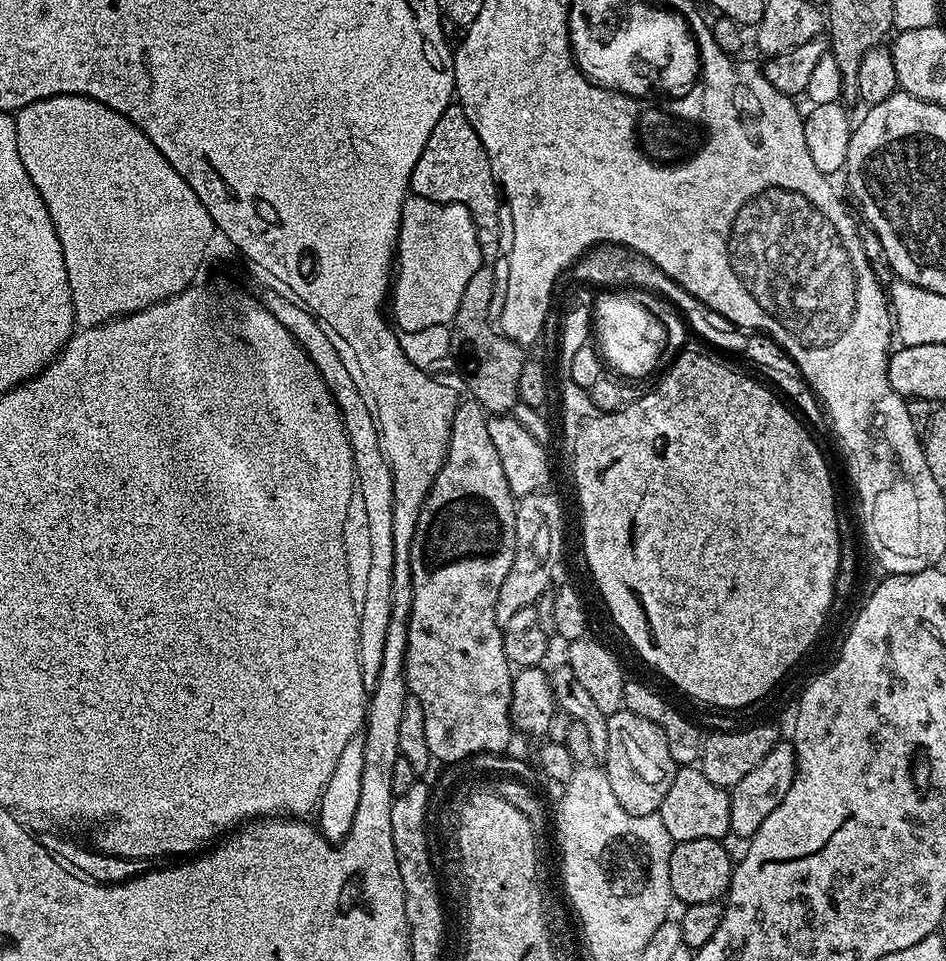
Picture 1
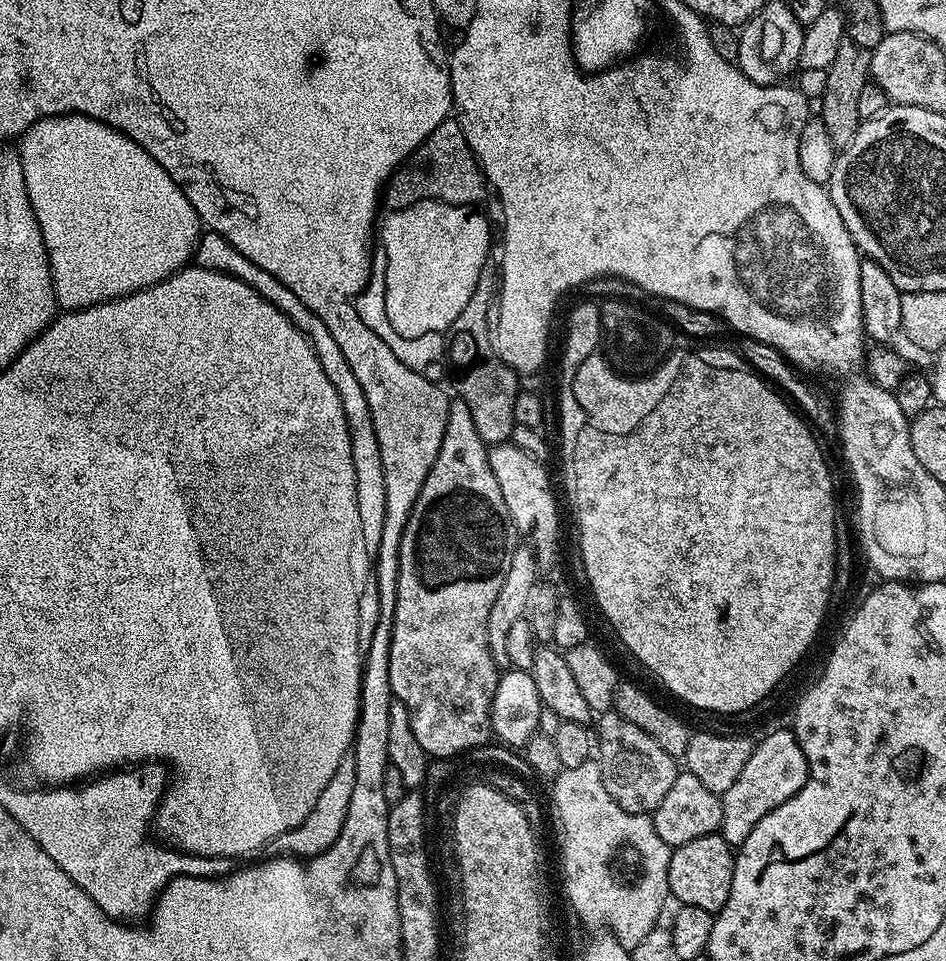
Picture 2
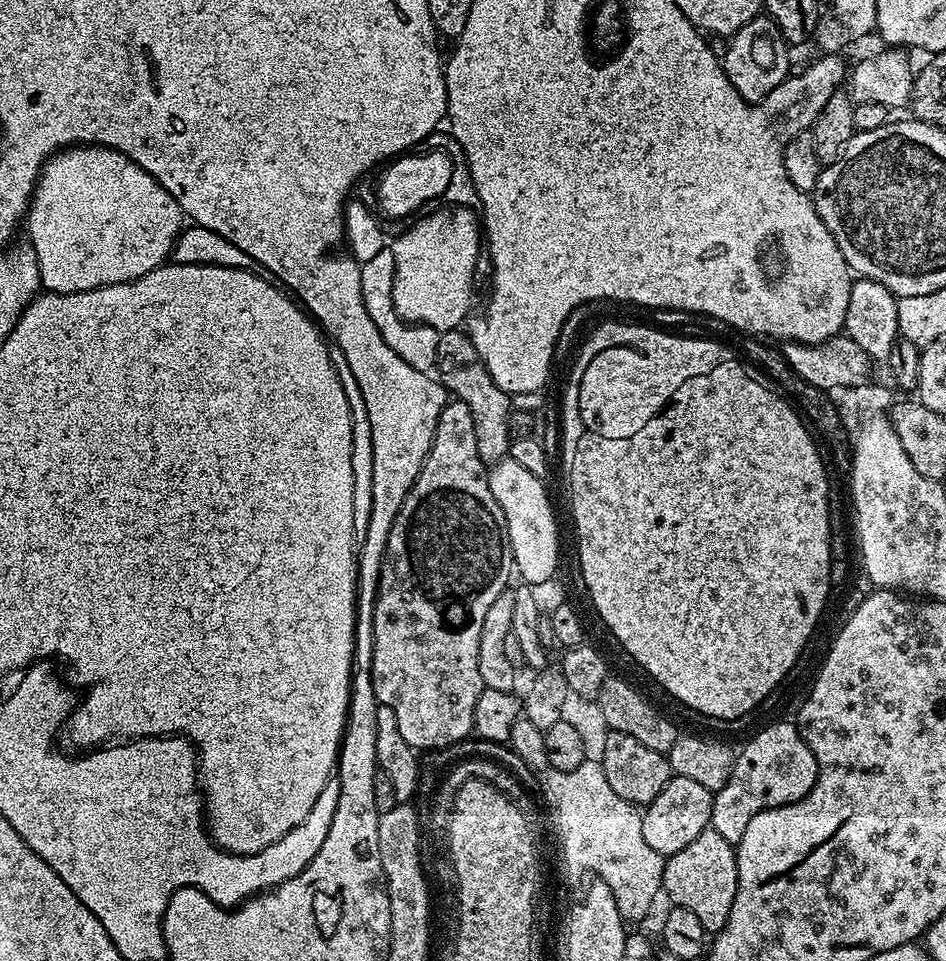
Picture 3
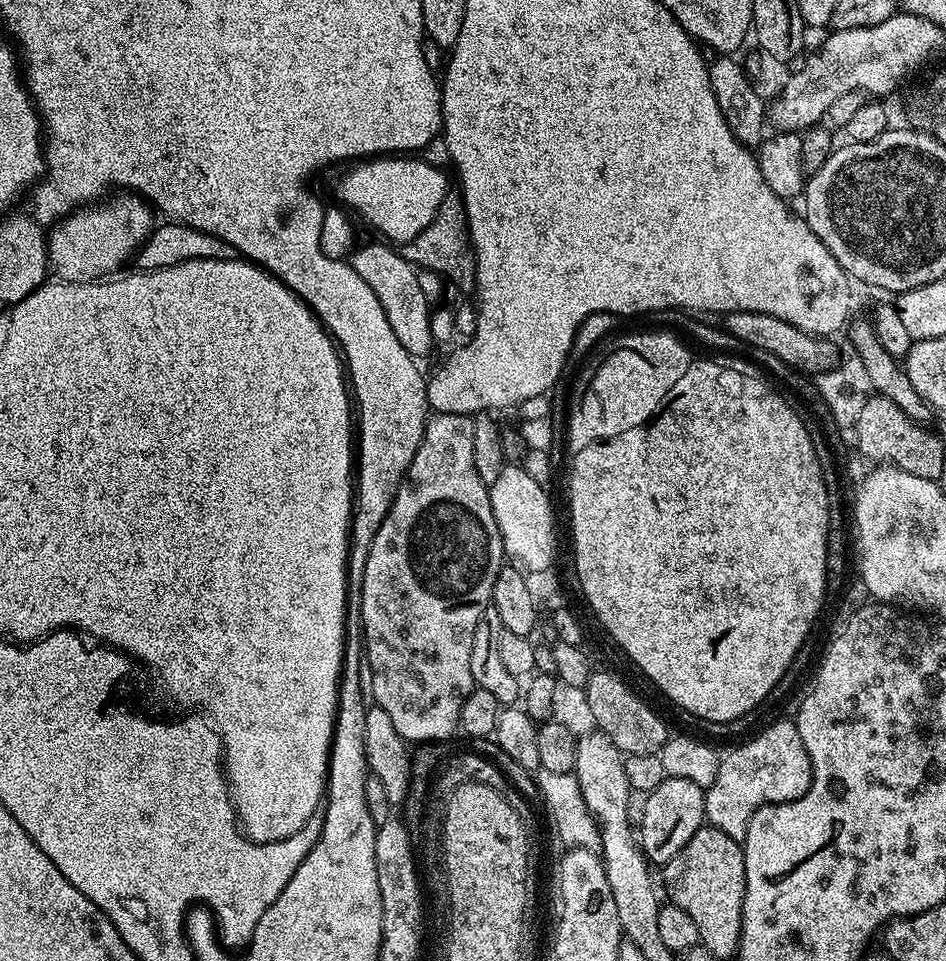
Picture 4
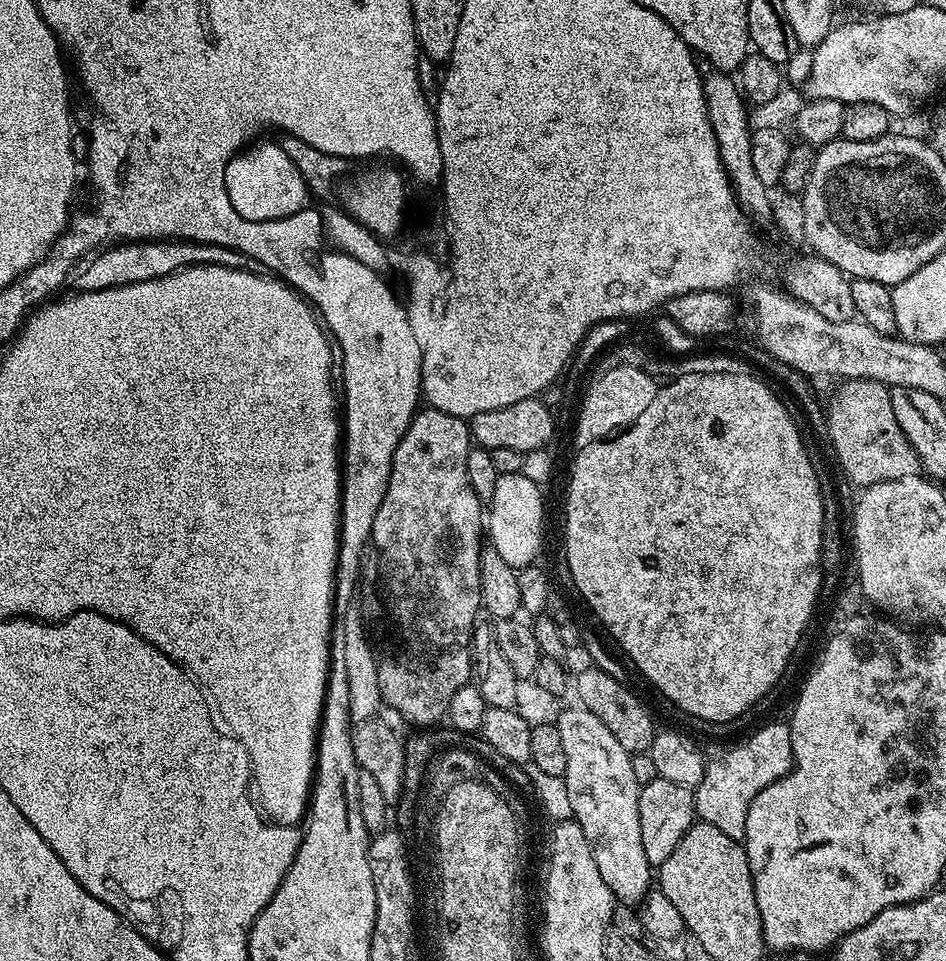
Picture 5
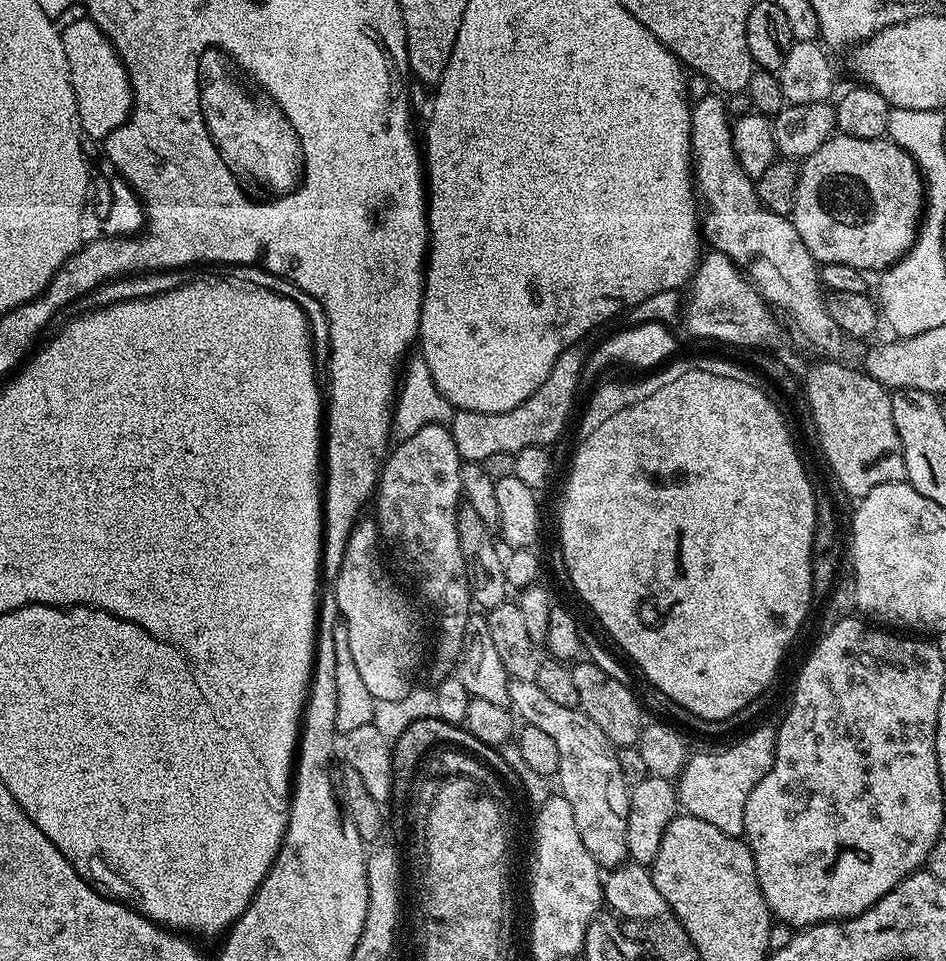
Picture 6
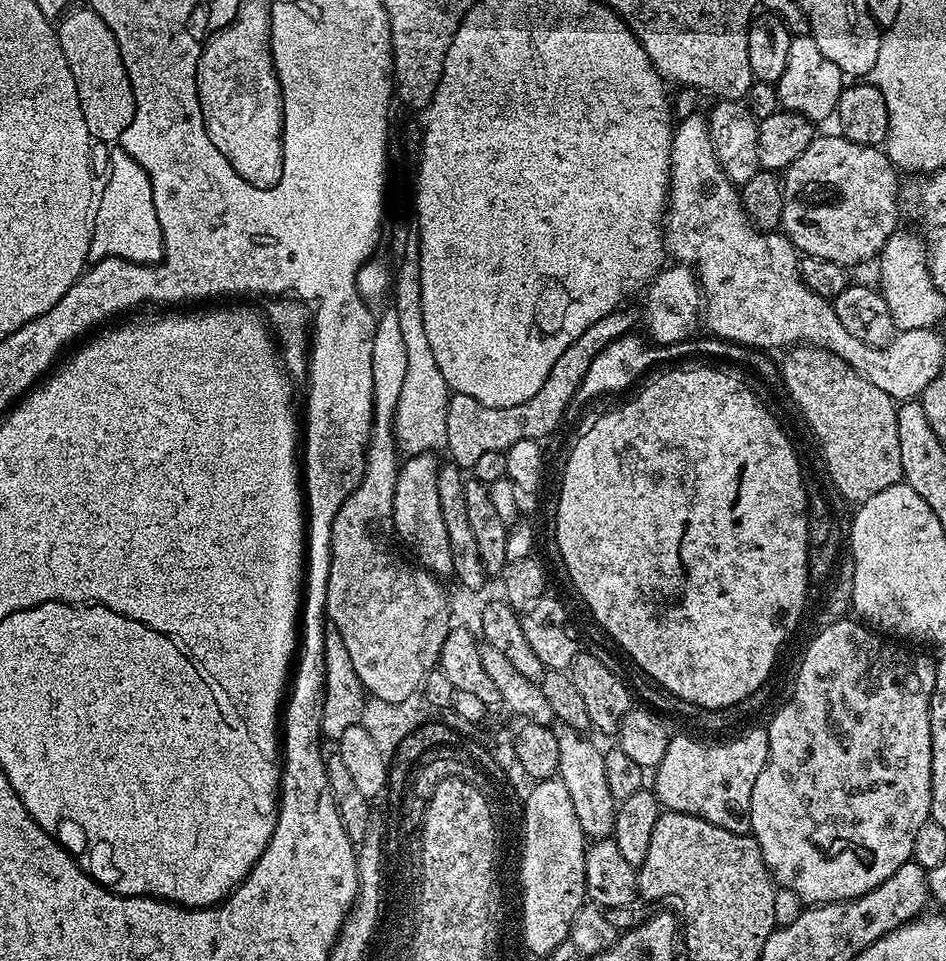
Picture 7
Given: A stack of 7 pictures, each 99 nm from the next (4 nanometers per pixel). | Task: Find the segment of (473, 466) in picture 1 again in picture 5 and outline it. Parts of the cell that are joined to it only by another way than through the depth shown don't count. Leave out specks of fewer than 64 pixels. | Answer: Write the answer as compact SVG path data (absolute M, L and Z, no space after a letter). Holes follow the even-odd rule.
M424 406L412 417L410 426L398 442L398 450L392 455L390 482L386 490L386 498L382 498L382 506L378 506L378 515L374 518L372 527L371 547L376 547L380 555L380 572L384 575L384 604L396 623L396 641L384 652L384 657L377 659L378 686L381 688L381 698L387 707L398 710L398 714L412 726L436 726L447 717L448 707L454 694L472 679L472 627L477 612L481 611L480 603L480 550L482 537L486 532L486 512L478 494L474 494L474 486L470 486L470 478L466 474L466 458L474 441L470 424L465 417L446 414L431 406Z

